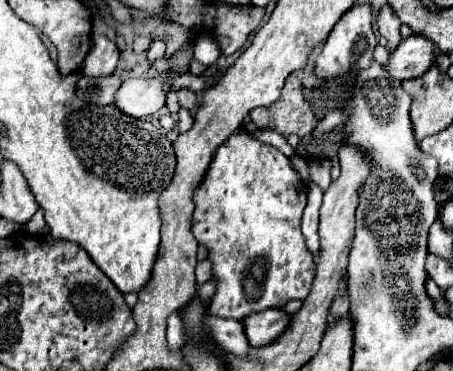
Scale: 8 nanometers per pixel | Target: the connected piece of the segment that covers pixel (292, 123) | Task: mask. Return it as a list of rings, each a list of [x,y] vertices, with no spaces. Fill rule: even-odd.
[[[288,83],[286,89],[286,97],[280,97],[270,107],[258,107],[250,111],[250,117],[258,127],[274,129],[284,137],[288,137],[290,133],[306,137],[318,125],[318,117],[314,115],[310,101],[304,99],[300,89],[296,97],[292,97],[292,83]]]

